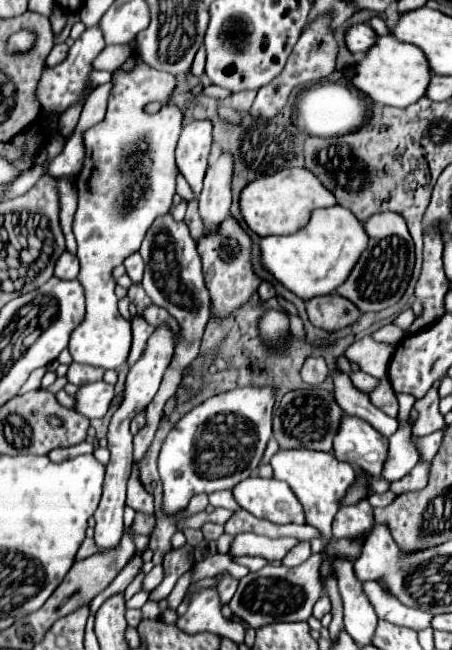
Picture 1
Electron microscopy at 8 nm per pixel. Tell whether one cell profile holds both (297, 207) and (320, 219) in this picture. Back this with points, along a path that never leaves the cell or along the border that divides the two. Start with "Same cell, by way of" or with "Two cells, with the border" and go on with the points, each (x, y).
Two cells, with the border (262, 238), (288, 235), (298, 231), (307, 224), (311, 213), (315, 209), (332, 207), (336, 204)

